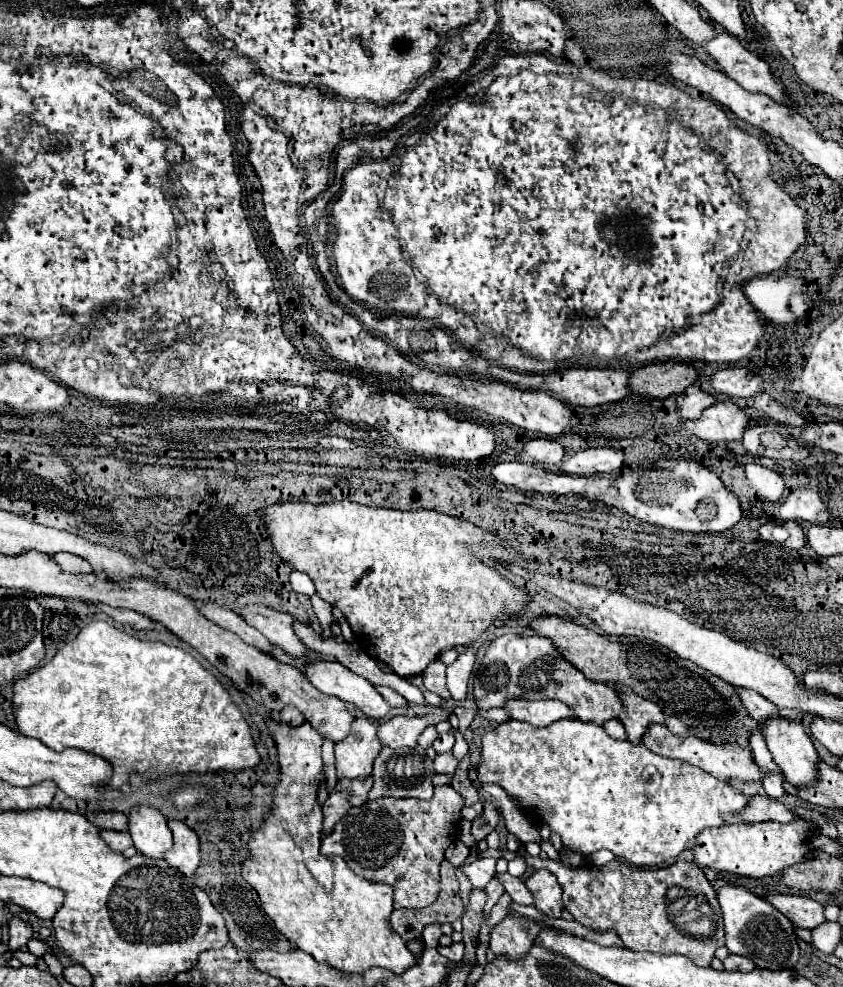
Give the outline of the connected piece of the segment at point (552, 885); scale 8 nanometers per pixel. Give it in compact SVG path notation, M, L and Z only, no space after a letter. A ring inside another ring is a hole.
M538 869L526 881L526 887L536 900L536 908L552 918L560 918L562 910L562 888L556 876L547 869Z

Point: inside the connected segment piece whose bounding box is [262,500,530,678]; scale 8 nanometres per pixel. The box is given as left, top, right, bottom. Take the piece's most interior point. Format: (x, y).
(410, 584)

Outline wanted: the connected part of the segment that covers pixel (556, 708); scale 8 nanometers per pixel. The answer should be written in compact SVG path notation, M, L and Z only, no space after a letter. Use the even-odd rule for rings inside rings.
M516 698L516 700L510 700L504 708L510 712L514 720L528 722L532 726L550 726L552 722L562 720L562 718L576 718L576 714L572 714L572 708L556 700L532 702L532 700Z

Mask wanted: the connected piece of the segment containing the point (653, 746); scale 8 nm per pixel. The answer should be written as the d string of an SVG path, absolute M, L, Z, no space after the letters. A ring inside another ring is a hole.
M652 724L648 728L648 732L642 736L642 744L648 746L652 752L660 754L660 756L678 758L678 760L684 760L684 762L688 762L692 766L698 766L698 768L714 774L716 778L720 778L724 782L730 782L730 778L736 778L740 782L762 780L764 778L764 772L754 764L754 760L750 756L750 750L744 750L740 746L716 746L716 744L710 744L710 742L702 742L702 740L698 740L694 736L678 738L662 724Z

